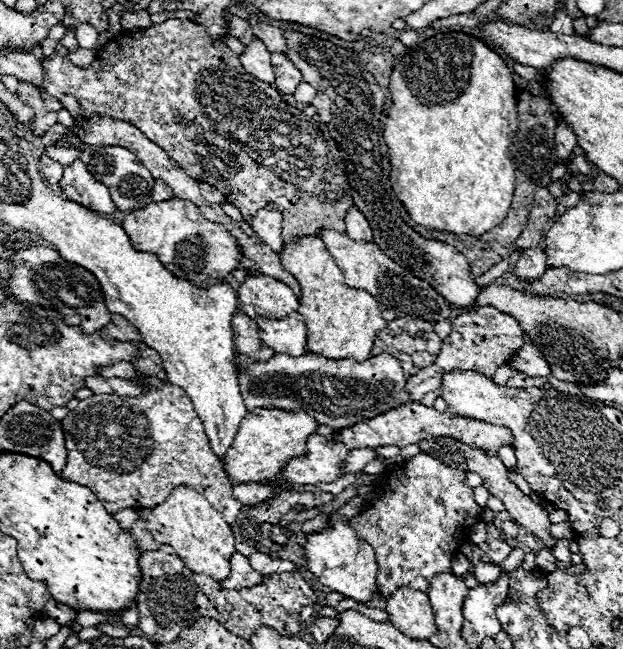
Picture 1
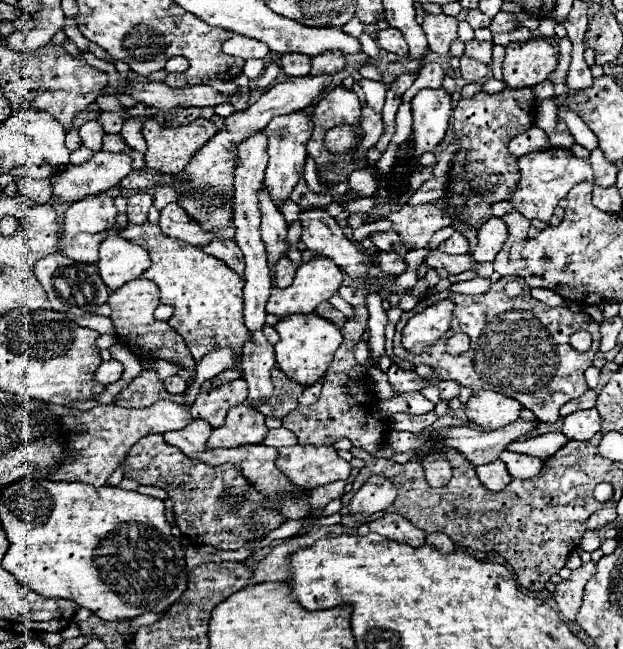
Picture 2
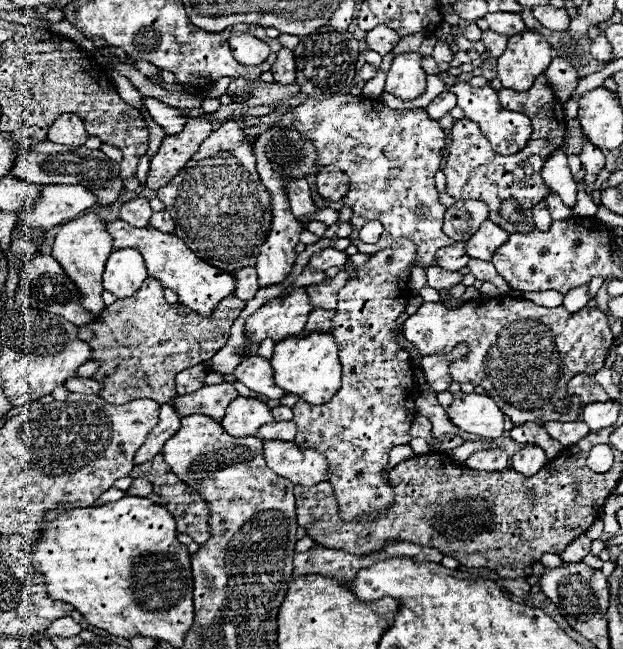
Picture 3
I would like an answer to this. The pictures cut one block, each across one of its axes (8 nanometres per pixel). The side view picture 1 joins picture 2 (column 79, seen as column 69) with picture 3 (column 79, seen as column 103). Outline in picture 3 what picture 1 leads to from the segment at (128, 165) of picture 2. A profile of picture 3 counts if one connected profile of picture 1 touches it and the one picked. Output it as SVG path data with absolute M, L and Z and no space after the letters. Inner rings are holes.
M48 184L42 188L42 196L30 212L18 212L18 222L26 228L50 230L64 222L70 222L80 212L98 204L98 198L80 184Z

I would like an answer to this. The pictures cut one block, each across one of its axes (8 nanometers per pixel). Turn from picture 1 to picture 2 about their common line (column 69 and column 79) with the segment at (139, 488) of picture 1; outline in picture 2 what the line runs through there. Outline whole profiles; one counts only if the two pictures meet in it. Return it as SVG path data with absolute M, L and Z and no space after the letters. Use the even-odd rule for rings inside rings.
M158 400L148 408L122 408L122 406L98 406L78 416L60 416L60 424L66 434L66 448L74 452L72 460L60 466L58 470L32 472L36 478L46 480L70 480L70 482L86 482L92 486L106 484L106 478L114 468L126 458L128 450L148 434L164 434L168 430L180 430L192 422L190 408L172 400Z

